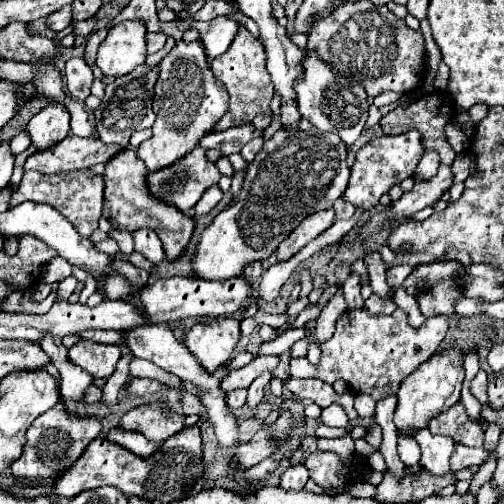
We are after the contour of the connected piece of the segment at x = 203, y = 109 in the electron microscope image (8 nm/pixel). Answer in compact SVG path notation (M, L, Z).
M199 40L189 44L177 42L173 50L161 60L159 68L161 70L153 98L153 110L157 114L153 138L145 140L137 150L137 156L149 170L163 170L165 166L177 162L177 158L189 154L189 150L193 150L203 136L213 132L215 124L227 112L229 100L225 86L211 74L205 50Z

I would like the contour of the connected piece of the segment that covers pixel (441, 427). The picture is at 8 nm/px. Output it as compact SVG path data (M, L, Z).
M461 402L453 404L449 410L441 412L437 418L429 420L427 428L431 430L431 434L449 436L455 442L465 446L483 446L483 438L485 438L485 430L481 430L477 420L467 416L465 406Z

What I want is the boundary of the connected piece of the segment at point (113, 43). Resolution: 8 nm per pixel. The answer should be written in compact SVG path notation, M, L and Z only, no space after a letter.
M127 20L109 30L97 52L97 66L105 76L125 76L145 62L145 26Z

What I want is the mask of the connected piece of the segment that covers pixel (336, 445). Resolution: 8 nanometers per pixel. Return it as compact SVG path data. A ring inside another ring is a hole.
M345 434L343 438L335 438L335 440L317 438L317 446L319 446L319 450L331 450L331 452L335 452L341 458L349 458L349 456L355 454L355 440L349 434Z

